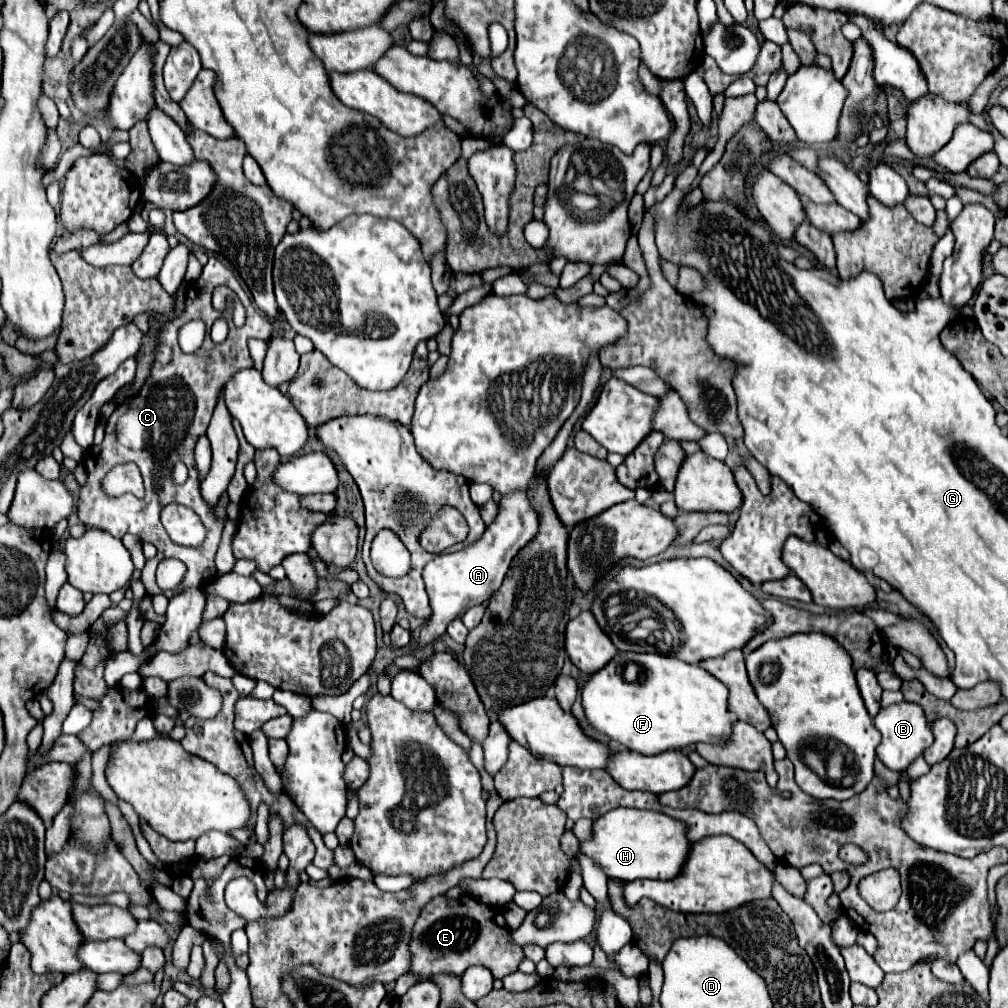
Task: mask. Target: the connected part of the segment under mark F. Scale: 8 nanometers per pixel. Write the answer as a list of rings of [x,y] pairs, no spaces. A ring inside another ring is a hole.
[[[618,653],[600,671],[584,679],[580,693],[590,727],[642,755],[684,749],[700,741],[724,743],[730,735],[732,715],[728,715],[728,689],[724,683],[702,667],[688,665],[670,655]],[[632,663],[640,667],[636,681],[626,679],[626,669]]]

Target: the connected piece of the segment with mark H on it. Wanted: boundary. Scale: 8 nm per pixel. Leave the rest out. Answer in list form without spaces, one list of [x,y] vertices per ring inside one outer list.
[[[618,807],[594,821],[592,837],[578,845],[578,853],[592,859],[608,877],[630,883],[636,879],[672,879],[684,865],[688,847],[684,823],[656,811]]]

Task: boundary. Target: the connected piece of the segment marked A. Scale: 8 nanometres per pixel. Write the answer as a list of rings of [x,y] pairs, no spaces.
[[[516,489],[502,495],[496,519],[486,527],[484,535],[478,541],[470,543],[460,551],[436,555],[436,559],[432,559],[422,573],[426,583],[426,593],[430,597],[432,615],[426,621],[426,625],[420,627],[418,645],[424,647],[440,639],[454,617],[462,617],[464,611],[468,611],[470,607],[490,599],[492,593],[502,585],[510,561],[516,557],[520,547],[524,547],[538,535],[538,527],[540,527],[538,513],[532,505],[532,499],[528,497],[528,489]]]

